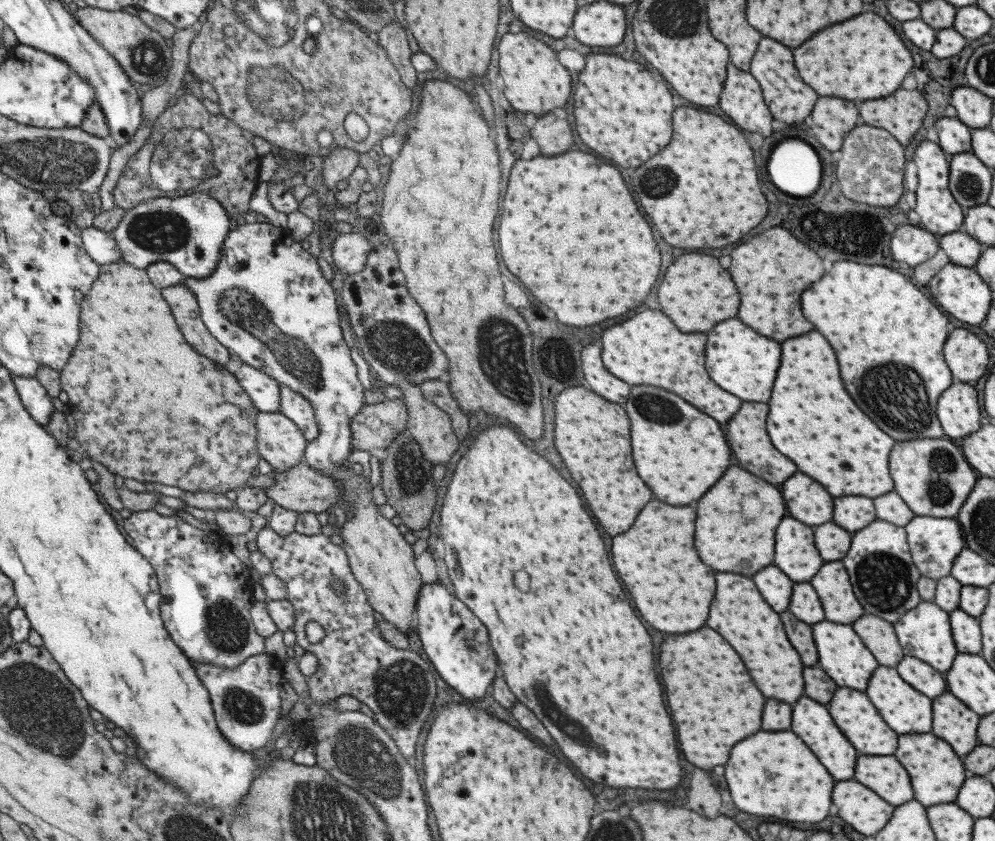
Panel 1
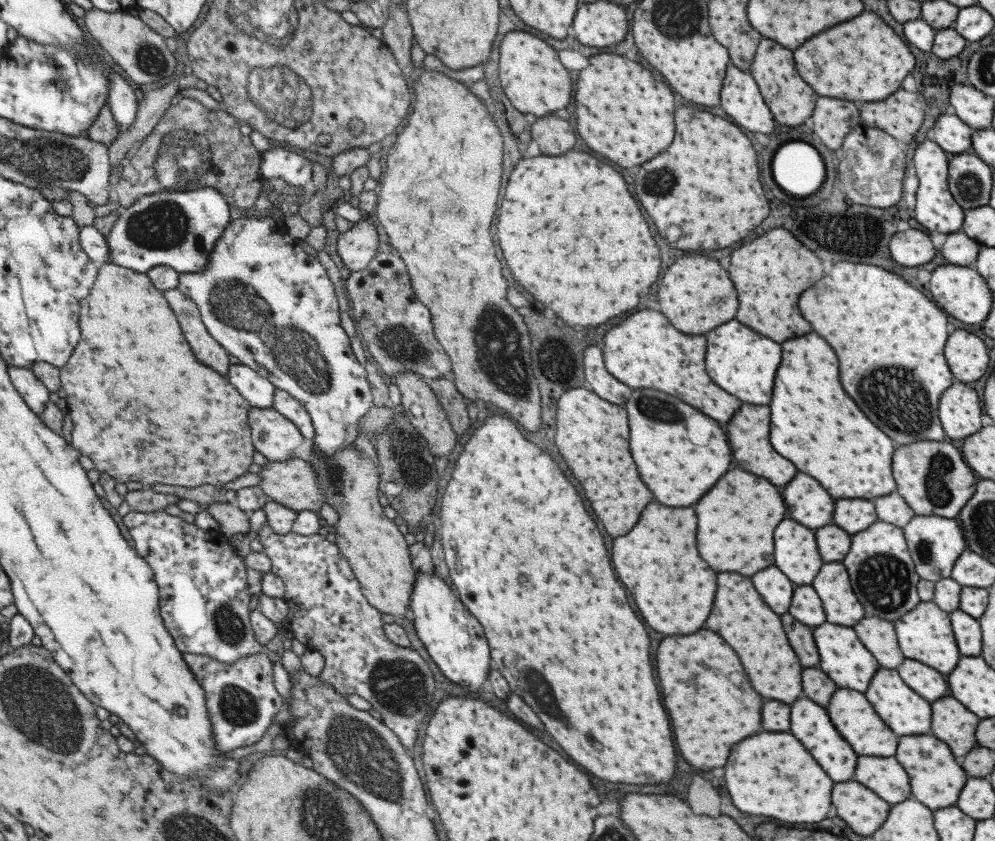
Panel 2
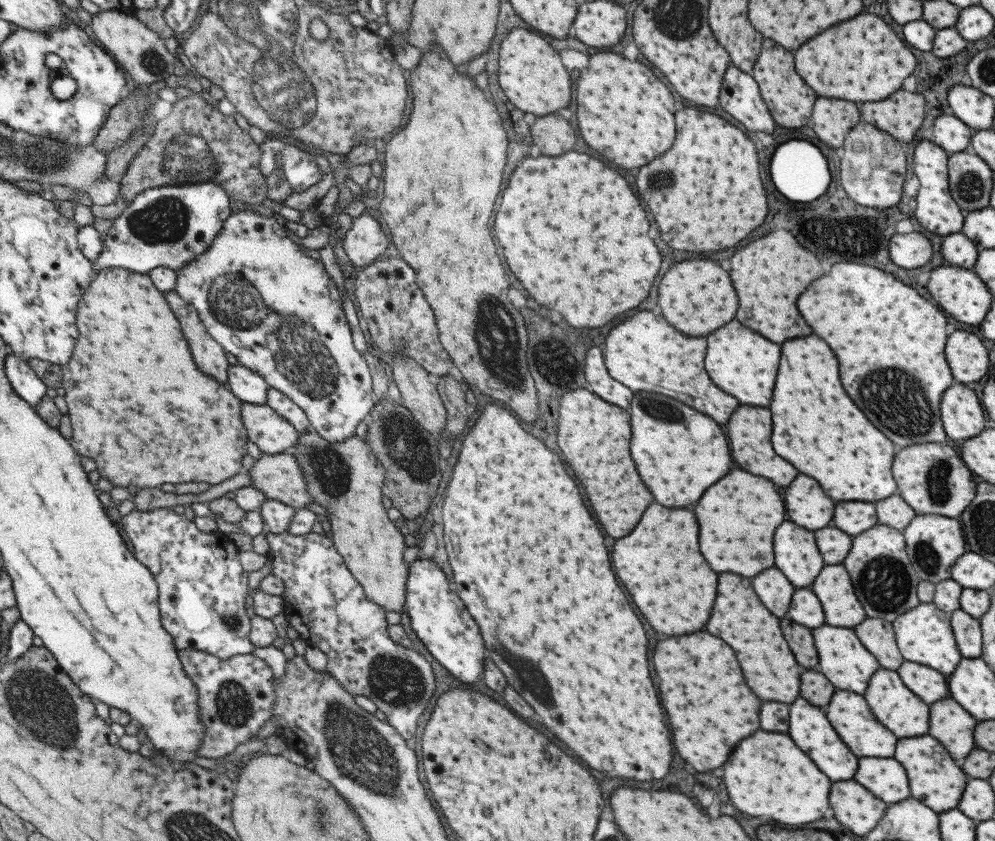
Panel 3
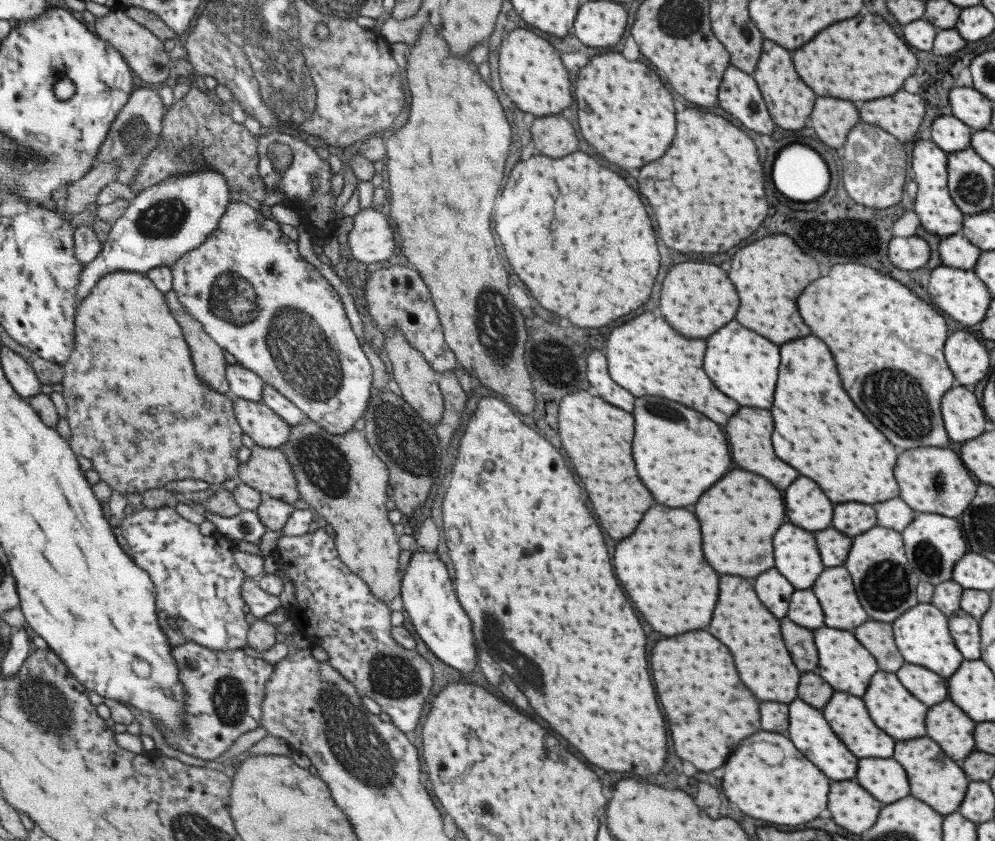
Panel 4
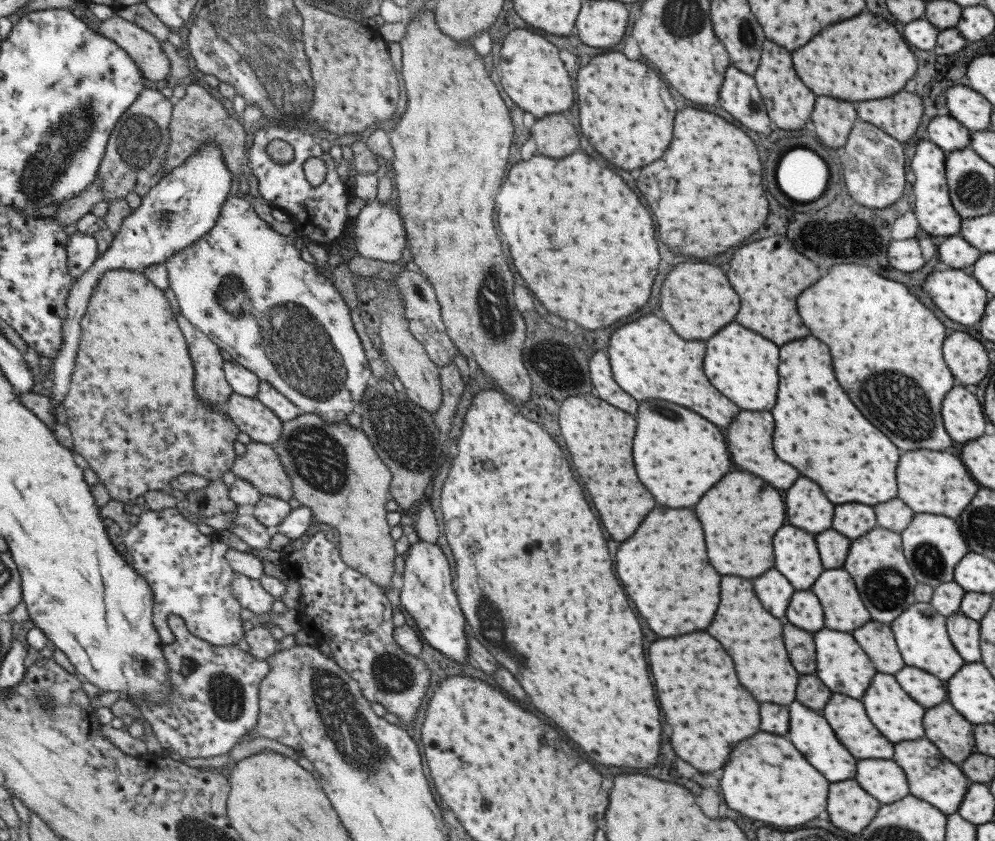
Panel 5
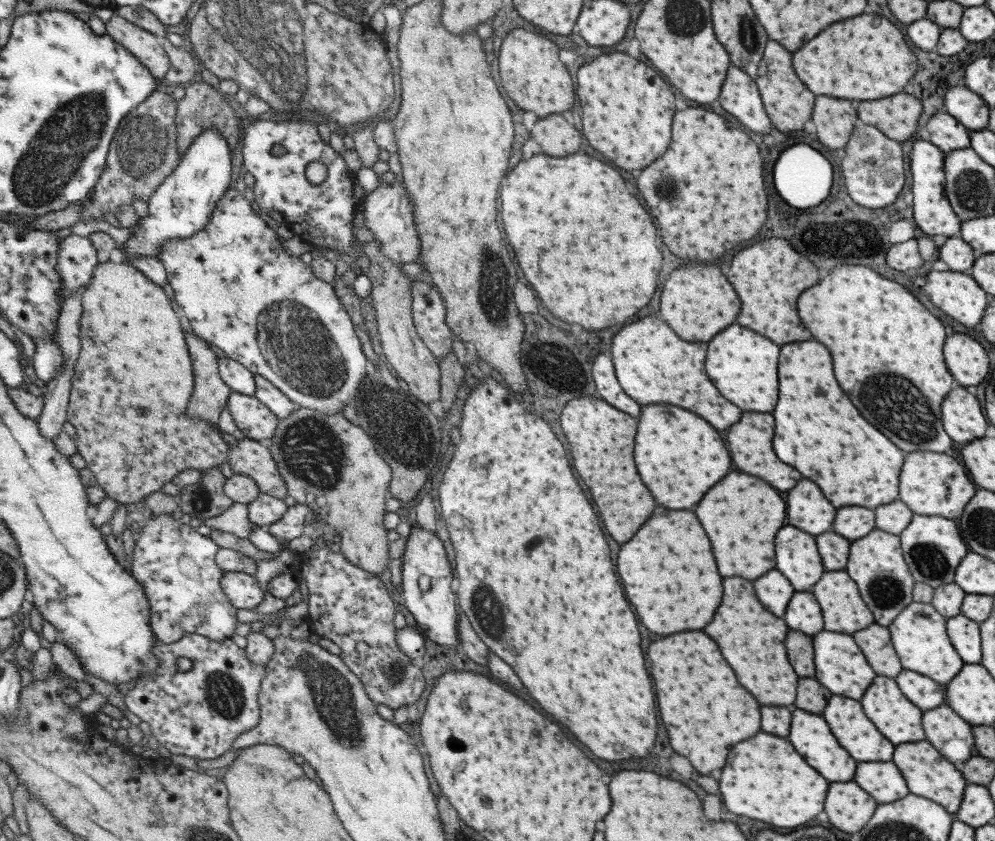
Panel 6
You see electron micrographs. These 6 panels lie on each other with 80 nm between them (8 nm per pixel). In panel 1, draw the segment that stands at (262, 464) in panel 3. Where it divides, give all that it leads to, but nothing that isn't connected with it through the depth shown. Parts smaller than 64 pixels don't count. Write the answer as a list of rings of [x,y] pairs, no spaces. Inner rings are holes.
[[[306,462],[297,464],[295,468],[289,468],[287,472],[273,470],[272,476],[275,477],[277,482],[273,484],[273,488],[269,488],[266,492],[277,505],[283,506],[288,510],[299,512],[300,514],[313,512],[318,516],[325,516],[329,508],[335,506],[336,502],[341,502],[340,496],[343,491],[337,485],[337,480],[323,476],[321,472],[317,472],[315,468],[311,468]]]

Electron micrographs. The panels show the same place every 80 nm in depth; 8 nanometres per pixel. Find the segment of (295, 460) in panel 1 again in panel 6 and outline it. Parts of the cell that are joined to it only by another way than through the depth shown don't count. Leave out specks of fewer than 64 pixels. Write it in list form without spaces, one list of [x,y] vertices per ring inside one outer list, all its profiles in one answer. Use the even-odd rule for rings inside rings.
[[[233,391],[227,408],[236,426],[250,439],[268,443],[276,435],[280,418],[257,396]]]

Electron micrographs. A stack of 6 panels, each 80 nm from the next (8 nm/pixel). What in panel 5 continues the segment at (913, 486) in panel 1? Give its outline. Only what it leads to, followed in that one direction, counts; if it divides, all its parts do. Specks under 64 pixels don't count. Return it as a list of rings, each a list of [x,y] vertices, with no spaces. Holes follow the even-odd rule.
[[[931,450],[905,452],[901,454],[899,464],[895,468],[895,478],[899,500],[903,500],[903,504],[907,504],[909,509],[917,514],[927,512],[957,520],[961,510],[969,504],[969,500],[977,492],[977,486],[963,468],[961,460],[947,452],[931,452]]]

